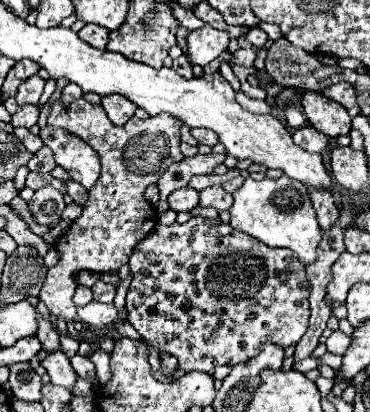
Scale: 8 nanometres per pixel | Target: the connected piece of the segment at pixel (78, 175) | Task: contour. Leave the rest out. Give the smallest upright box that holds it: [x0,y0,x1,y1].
[40,126,100,190]

